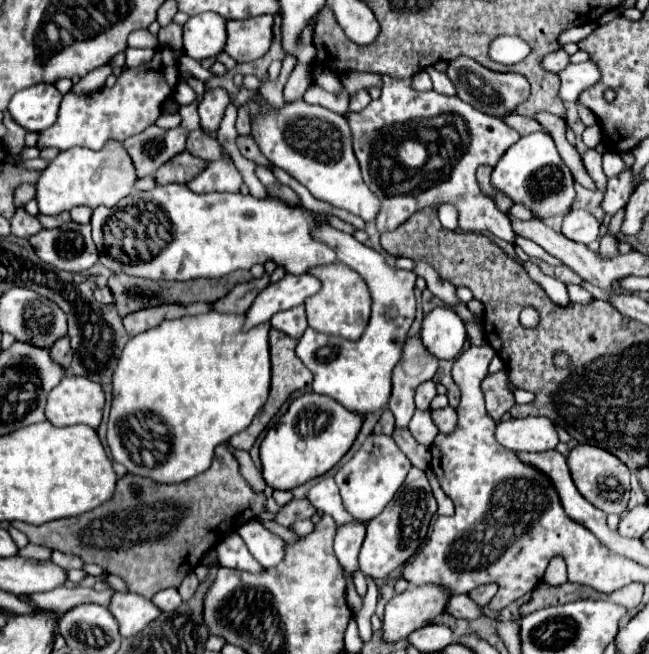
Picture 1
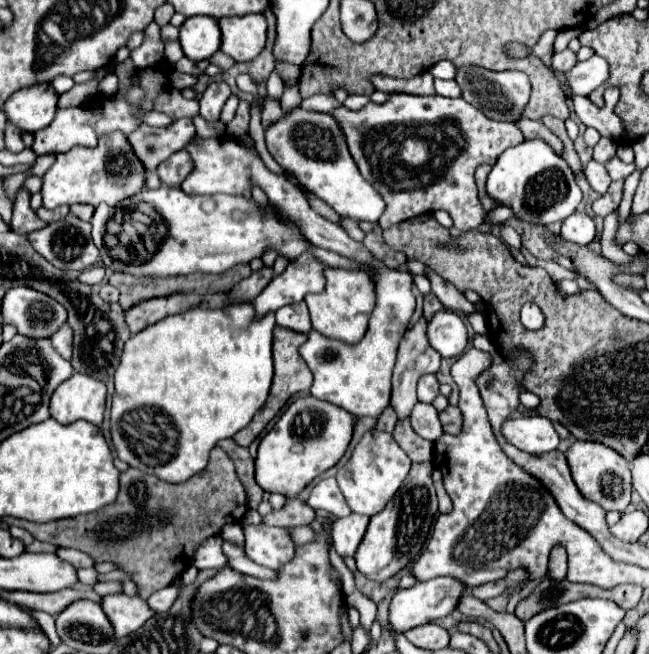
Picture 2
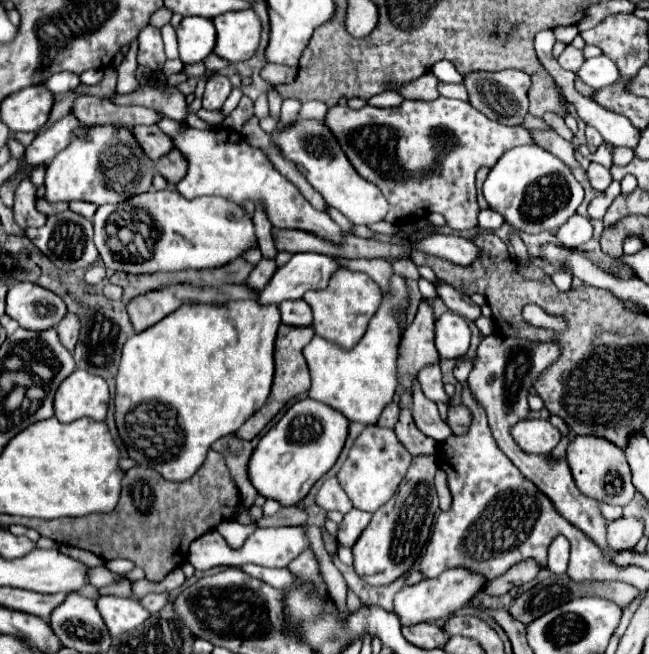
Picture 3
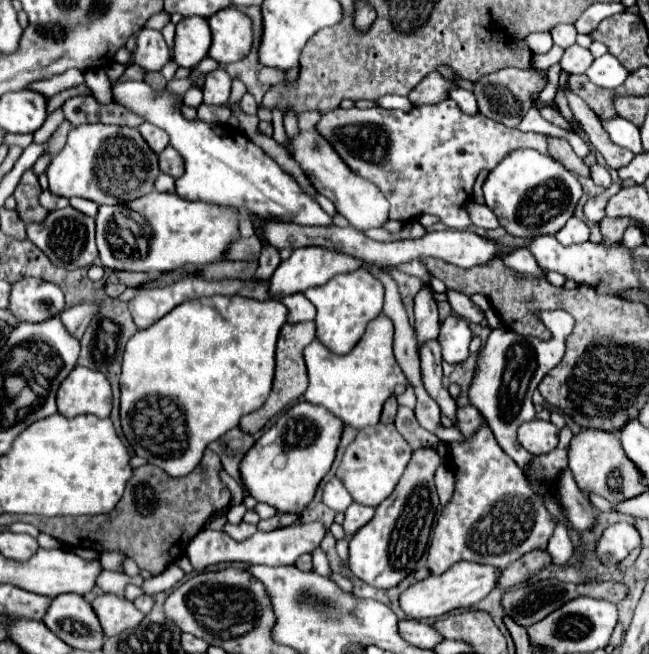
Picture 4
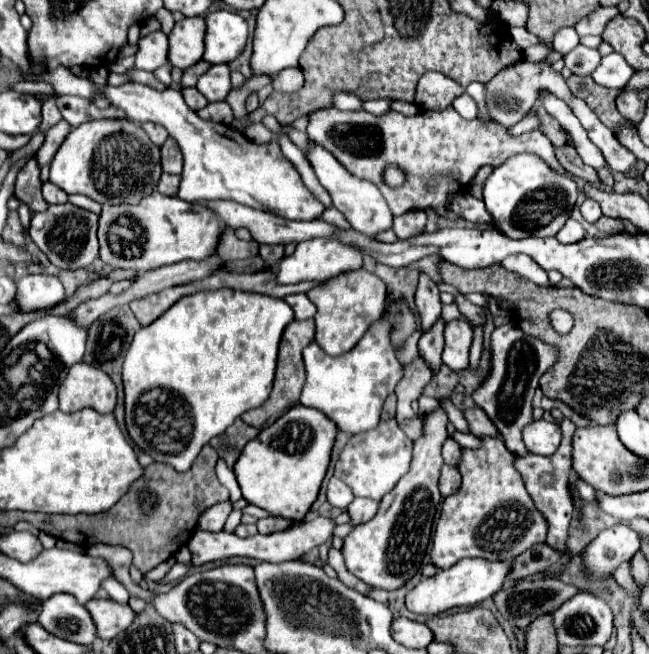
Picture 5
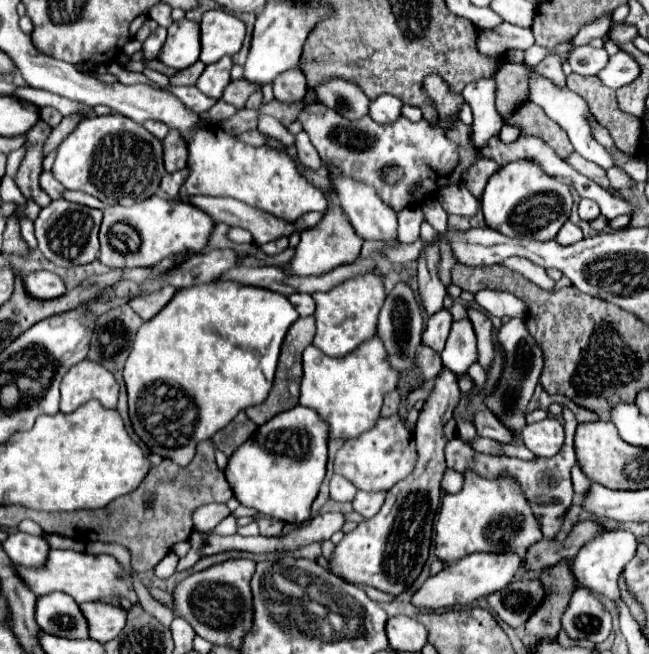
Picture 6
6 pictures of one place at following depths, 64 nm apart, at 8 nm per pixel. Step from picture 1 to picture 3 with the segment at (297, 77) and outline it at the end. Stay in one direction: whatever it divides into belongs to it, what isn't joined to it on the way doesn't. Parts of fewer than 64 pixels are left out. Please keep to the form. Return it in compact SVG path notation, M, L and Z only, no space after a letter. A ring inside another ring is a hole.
M284 100L282 102L280 122L288 128L288 124L292 124L292 120L298 120L298 110L300 110L300 102L298 100Z

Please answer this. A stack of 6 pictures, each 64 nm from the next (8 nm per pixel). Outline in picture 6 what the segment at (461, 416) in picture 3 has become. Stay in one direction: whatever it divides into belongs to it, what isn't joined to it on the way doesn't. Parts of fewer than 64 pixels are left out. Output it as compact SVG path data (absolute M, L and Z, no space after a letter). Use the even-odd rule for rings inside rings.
M490 410L478 412L476 420L474 420L474 426L476 426L480 436L494 438L498 442L514 442L516 440L516 434L508 426L504 426L500 422L500 418L494 412L490 412Z

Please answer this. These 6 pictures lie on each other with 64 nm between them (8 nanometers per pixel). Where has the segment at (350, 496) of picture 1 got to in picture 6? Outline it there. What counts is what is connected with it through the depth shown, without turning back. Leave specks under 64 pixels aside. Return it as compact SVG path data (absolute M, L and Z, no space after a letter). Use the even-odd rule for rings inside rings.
M388 416L376 420L374 428L358 436L356 440L348 440L336 454L334 472L342 474L360 490L390 490L396 482L404 480L412 468L416 466L416 444L414 438L404 428L400 416Z

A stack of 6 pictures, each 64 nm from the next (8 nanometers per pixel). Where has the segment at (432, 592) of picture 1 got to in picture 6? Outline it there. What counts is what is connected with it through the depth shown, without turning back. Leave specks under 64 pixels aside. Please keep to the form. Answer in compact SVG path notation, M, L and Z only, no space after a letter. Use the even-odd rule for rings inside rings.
M476 552L460 558L456 564L446 566L442 572L430 576L420 590L412 596L412 602L420 608L430 608L430 610L440 610L448 608L454 604L470 604L472 600L484 598L492 592L502 590L508 586L514 576L520 572L524 566L524 558L516 552L504 552L504 554L492 554L492 552Z

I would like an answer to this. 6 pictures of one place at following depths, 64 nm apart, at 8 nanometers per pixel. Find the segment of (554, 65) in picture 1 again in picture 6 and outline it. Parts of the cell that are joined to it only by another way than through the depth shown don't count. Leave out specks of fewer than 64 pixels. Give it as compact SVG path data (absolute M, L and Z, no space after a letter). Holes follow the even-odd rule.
M580 46L572 52L568 58L572 70L582 76L594 76L608 64L608 52L604 48L592 48L592 46Z

